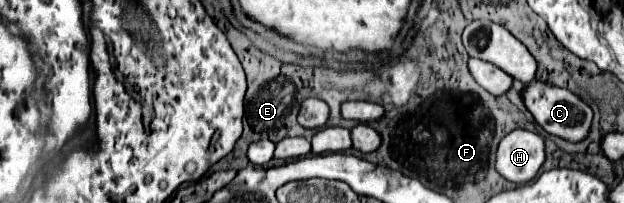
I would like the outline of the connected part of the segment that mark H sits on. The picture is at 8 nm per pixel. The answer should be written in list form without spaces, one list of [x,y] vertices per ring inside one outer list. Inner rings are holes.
[[[512,130],[496,152],[496,170],[514,184],[530,182],[544,162],[544,140],[530,130]]]

